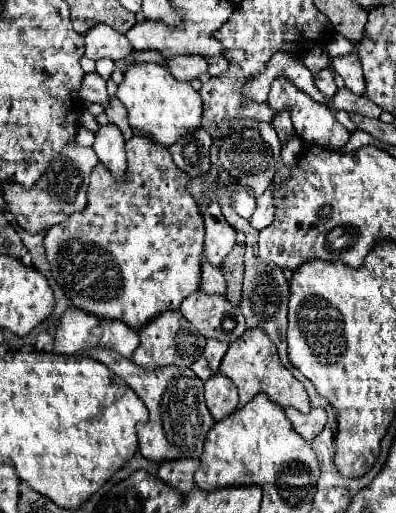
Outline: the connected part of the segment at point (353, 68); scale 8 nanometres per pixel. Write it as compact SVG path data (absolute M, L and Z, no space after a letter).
M357 53L331 57L331 67L343 77L347 89L351 89L357 95L365 93L365 79L363 79L363 71L361 71L361 63L359 63Z

